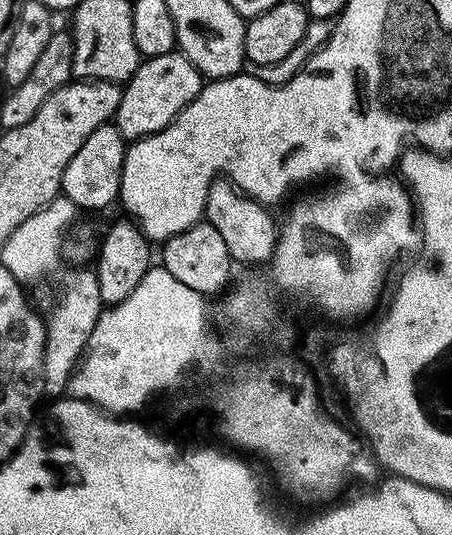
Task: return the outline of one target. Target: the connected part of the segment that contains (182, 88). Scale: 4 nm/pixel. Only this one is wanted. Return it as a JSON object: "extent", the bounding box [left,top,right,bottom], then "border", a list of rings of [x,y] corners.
{"extent":[113,50,204,142],"border":[[[178,50],[144,59],[130,80],[122,85],[121,102],[113,117],[116,130],[127,142],[143,140],[160,132],[178,118],[193,98],[197,98],[204,83],[204,77],[199,75],[193,62]]]}

